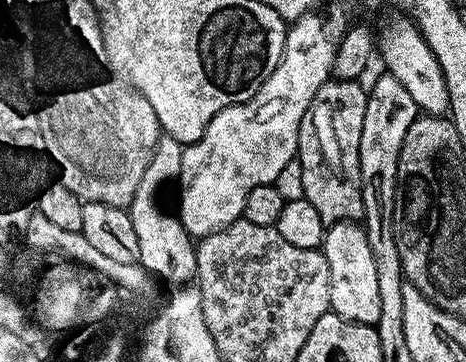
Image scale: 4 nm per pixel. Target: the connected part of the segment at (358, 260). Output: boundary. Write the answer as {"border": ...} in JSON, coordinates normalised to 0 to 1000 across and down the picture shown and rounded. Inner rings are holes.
{"border":[[[721,613],[702,633],[687,682],[704,718],[708,765],[708,854],[715,865],[809,903],[815,884],[815,773],[807,773],[807,718],[798,718],[798,685],[790,685],[790,652],[768,613]]]}

